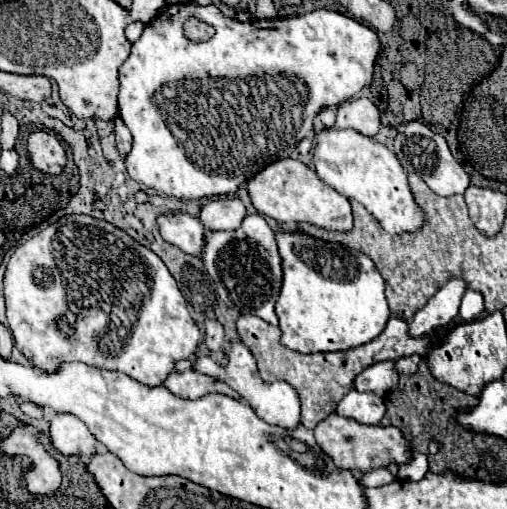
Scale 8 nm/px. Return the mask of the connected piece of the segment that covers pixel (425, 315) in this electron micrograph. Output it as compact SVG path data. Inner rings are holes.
M451 277L439 291L427 301L423 309L419 309L411 321L411 335L431 333L459 315L461 299L467 291L467 281L461 277Z

